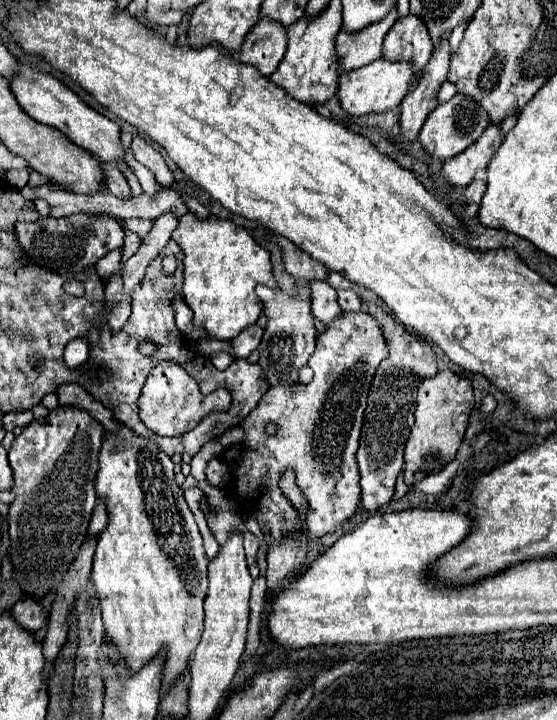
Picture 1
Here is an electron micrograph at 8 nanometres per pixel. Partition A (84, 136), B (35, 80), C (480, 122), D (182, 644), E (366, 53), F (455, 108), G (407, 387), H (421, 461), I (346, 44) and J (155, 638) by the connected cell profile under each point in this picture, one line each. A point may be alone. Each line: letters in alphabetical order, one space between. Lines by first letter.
A B
C F
D J
E I
G
H

